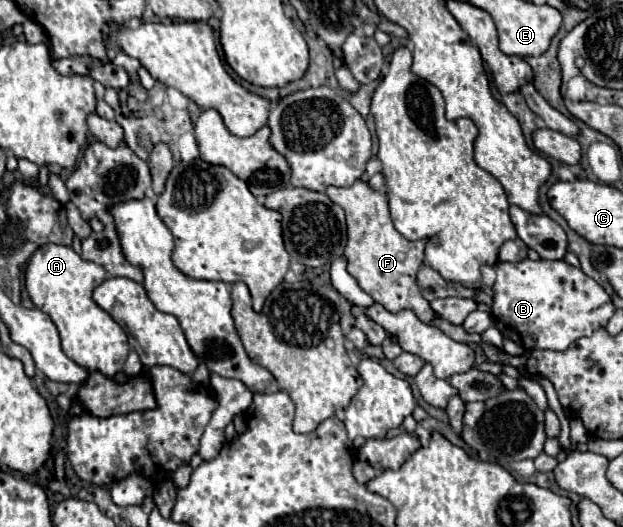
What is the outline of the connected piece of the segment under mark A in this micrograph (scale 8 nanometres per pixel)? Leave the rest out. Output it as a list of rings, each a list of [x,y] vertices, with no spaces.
[[[45,244],[31,256],[25,270],[25,288],[37,310],[47,312],[61,334],[63,352],[81,368],[97,370],[113,378],[129,354],[129,342],[123,328],[93,302],[93,290],[105,280],[105,268],[83,260],[71,246]]]

